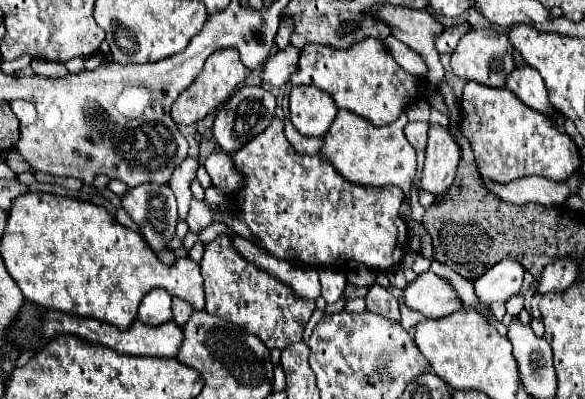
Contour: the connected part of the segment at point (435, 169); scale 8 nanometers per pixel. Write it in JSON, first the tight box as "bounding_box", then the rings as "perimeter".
{"bounding_box":[415,125,461,197],"perimeter":[[[431,125],[423,173],[421,179],[415,183],[415,189],[429,191],[435,197],[445,193],[455,179],[459,159],[461,159],[459,145],[453,141],[449,131],[439,125]]]}

